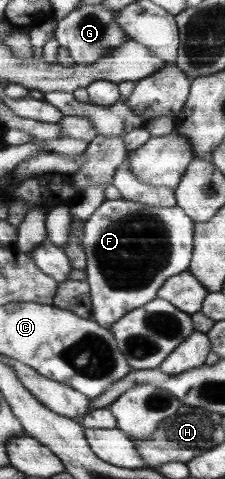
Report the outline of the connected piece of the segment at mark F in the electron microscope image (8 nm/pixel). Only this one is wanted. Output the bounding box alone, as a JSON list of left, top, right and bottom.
[82,199,195,329]

